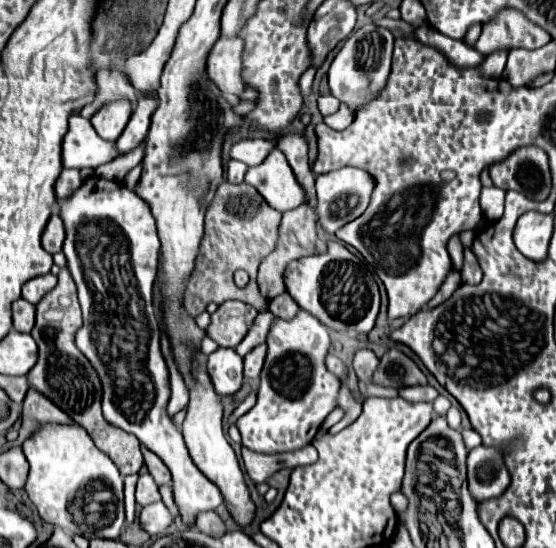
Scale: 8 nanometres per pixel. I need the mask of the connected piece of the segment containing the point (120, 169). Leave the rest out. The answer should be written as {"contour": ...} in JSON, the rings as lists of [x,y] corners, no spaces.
{"contour":[[[141,143],[137,149],[133,149],[131,153],[121,155],[121,157],[113,159],[111,163],[105,163],[105,165],[97,167],[97,169],[95,169],[95,173],[97,173],[99,177],[103,177],[103,179],[111,179],[111,181],[125,181],[127,171],[131,171],[133,167],[137,167],[137,165],[141,163],[141,159],[143,159],[143,143]]]}

